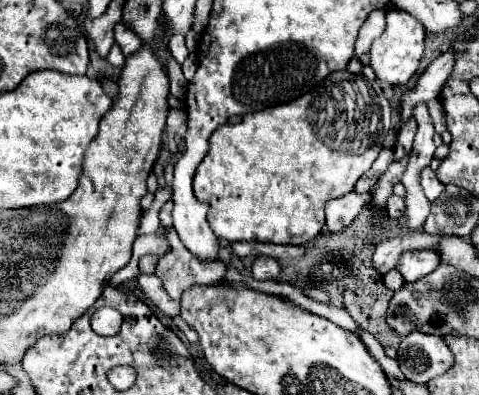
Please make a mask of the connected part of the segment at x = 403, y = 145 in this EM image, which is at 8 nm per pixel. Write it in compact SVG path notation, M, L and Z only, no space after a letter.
M414 119L406 121L406 125L402 125L398 139L396 139L396 155L404 157L412 151L412 143L414 143L414 133L416 133L418 125L414 125Z

